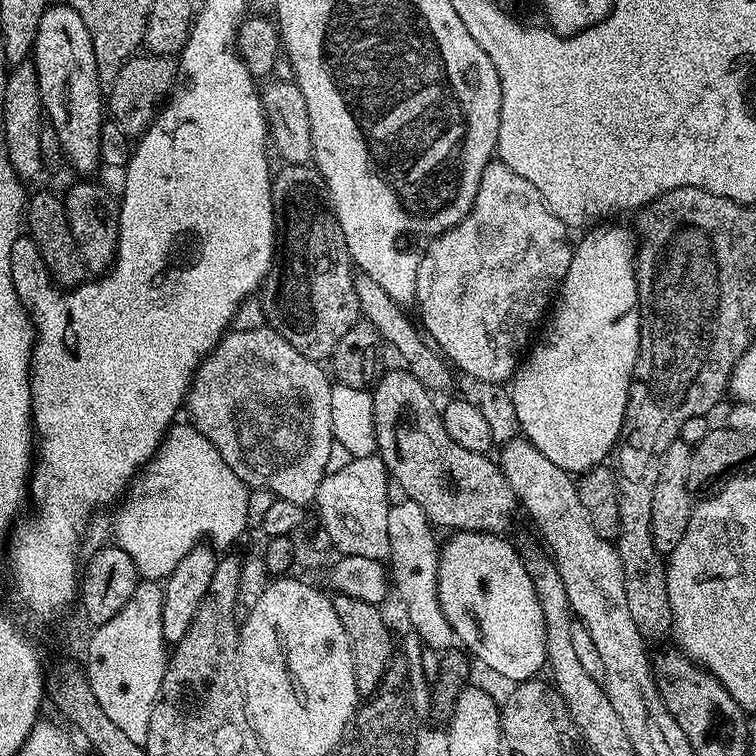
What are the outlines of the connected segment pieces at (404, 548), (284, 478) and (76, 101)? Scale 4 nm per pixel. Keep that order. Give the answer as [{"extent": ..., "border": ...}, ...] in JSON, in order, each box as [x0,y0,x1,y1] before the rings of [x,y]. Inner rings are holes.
[{"extent":[386,498,458,653],"border":[[[400,498],[400,501],[393,503],[388,510],[386,518],[386,534],[390,537],[390,554],[387,559],[390,561],[390,576],[394,583],[394,592],[400,595],[404,603],[404,612],[408,615],[411,631],[418,634],[418,638],[425,649],[433,648],[436,652],[447,653],[449,649],[457,647],[458,641],[450,622],[446,622],[446,614],[442,614],[442,606],[438,602],[438,562],[440,561],[441,545],[436,544],[437,529],[434,527],[426,510],[418,506],[418,502],[407,498]]]},{"extent":[188,326,334,506],"border":[[[267,326],[240,328],[237,332],[235,330],[225,332],[224,336],[216,343],[216,349],[197,367],[192,377],[192,385],[188,388],[192,397],[192,412],[195,413],[194,428],[197,428],[206,438],[210,438],[210,442],[214,442],[214,450],[218,450],[218,454],[222,454],[222,458],[226,458],[226,466],[230,466],[230,470],[234,470],[234,474],[238,474],[238,478],[242,478],[242,482],[247,484],[249,489],[265,488],[273,492],[277,498],[301,506],[311,505],[315,501],[318,486],[323,482],[333,463],[333,461],[331,462],[332,444],[334,448],[332,415],[330,414],[330,394],[333,381],[330,379],[329,373],[325,369],[324,373],[320,368],[323,367],[317,361],[306,358],[301,352],[294,350],[294,346],[290,346],[290,342],[286,342],[286,338],[282,338],[273,328]]]},{"extent":[32,2,106,174],"border":[[[67,2],[53,3],[42,14],[32,56],[46,120],[58,134],[63,159],[69,165],[72,163],[74,171],[92,174],[88,172],[102,164],[100,134],[106,119],[106,100],[100,87],[98,66],[94,62],[94,42],[90,42],[90,30],[86,30],[86,22],[78,18]]]}]

